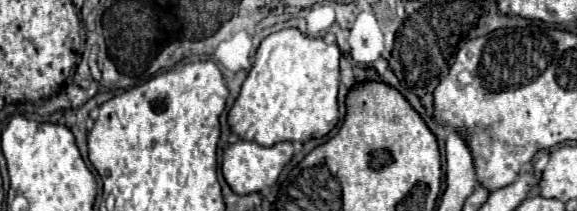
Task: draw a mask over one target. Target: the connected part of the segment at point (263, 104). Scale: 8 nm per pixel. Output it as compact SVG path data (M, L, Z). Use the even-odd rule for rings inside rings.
M281 29L265 37L255 53L253 67L241 85L241 91L227 115L229 127L235 135L259 145L271 147L281 141L309 141L327 135L339 119L337 87L339 87L339 47L327 45L321 37L305 37L299 29Z

